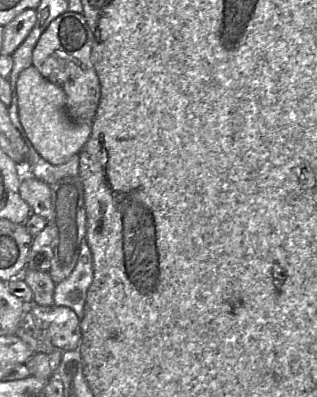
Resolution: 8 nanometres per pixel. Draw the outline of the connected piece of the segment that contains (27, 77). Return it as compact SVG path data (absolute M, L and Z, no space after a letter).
M30 66L18 76L16 83L18 114L24 132L36 152L48 163L60 165L79 154L91 133L90 123L76 123L65 113L66 96L57 85L47 81Z

